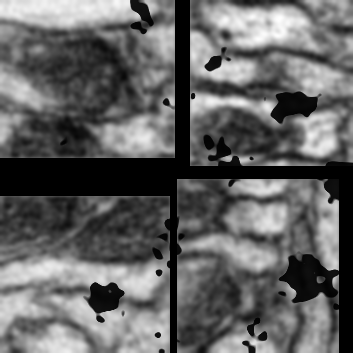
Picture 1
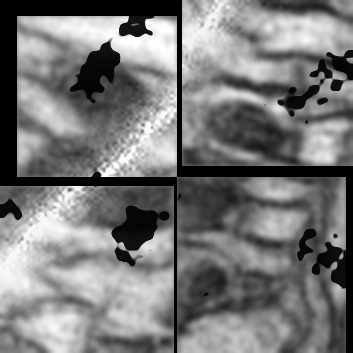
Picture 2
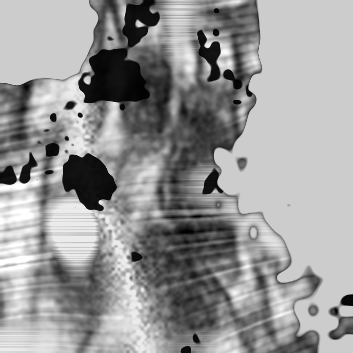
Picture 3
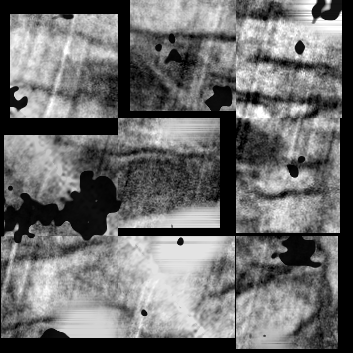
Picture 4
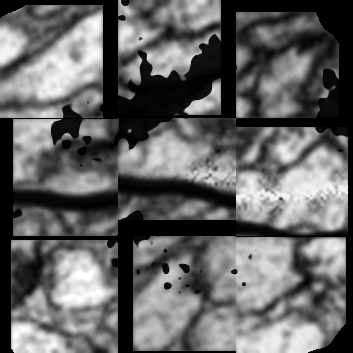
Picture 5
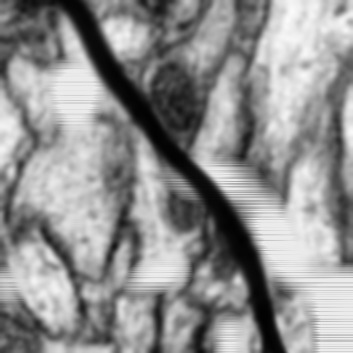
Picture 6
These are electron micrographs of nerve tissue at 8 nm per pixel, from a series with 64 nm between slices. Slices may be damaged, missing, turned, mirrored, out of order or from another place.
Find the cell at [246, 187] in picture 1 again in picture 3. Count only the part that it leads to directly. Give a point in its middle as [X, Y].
[181, 56]

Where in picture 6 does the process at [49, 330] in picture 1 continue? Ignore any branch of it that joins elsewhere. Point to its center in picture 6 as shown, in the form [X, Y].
[36, 87]

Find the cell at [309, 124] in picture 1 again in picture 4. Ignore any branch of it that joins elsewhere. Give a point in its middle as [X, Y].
[306, 140]

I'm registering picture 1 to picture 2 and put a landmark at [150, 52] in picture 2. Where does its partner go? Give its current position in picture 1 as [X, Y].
[115, 8]

